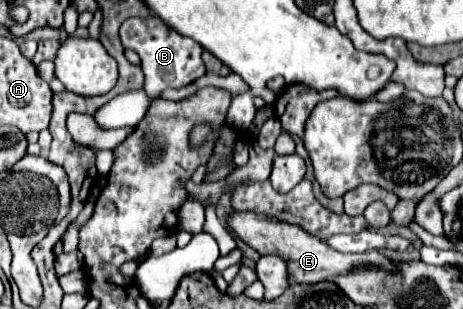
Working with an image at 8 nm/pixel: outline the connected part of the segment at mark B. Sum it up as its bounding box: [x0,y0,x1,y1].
[119,17,205,99]

